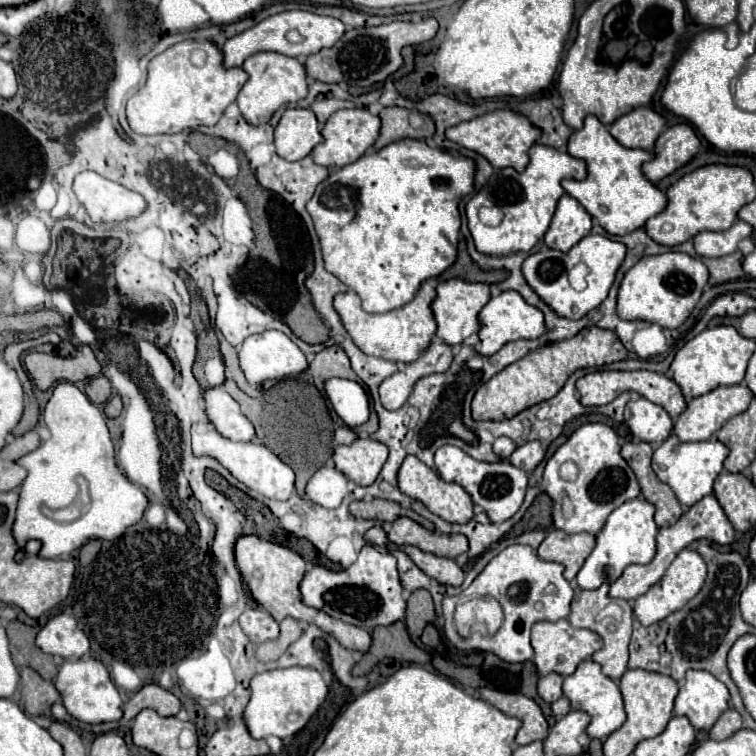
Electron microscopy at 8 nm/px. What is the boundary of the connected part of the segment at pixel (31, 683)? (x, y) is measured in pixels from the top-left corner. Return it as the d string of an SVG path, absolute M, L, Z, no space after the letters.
M24 667L20 671L20 693L24 699L26 713L30 717L42 715L54 701L58 701L58 691L52 681L44 681L36 671L30 667Z

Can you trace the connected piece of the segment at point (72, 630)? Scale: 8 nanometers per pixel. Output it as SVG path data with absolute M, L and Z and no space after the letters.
M66 606L54 615L38 633L36 647L40 647L48 655L58 657L74 657L80 659L90 651L88 637L78 629L71 606Z

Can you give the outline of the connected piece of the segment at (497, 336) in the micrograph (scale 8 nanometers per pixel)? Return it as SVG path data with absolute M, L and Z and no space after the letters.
M502 291L494 295L480 311L480 331L478 331L480 341L474 345L474 349L480 355L494 355L502 345L510 341L536 339L538 335L542 335L542 331L546 331L542 311L538 311L536 307L530 307L522 299L522 295L518 295L518 291Z

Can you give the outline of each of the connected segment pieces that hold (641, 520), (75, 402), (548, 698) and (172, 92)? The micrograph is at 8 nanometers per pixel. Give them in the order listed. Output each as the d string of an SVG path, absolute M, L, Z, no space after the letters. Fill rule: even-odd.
M642 495L622 503L618 509L614 509L602 527L602 531L596 535L596 547L588 555L586 563L576 575L576 583L580 589L596 589L602 583L612 583L618 579L624 571L624 567L632 563L650 563L656 555L656 533L658 527L654 523L654 505L648 503Z
M60 383L44 409L44 421L52 433L52 437L42 443L36 451L24 455L18 463L28 469L28 479L42 483L46 481L44 475L54 475L52 471L68 471L78 473L88 481L90 491L90 509L68 523L58 523L42 515L40 509L18 509L14 521L14 537L18 545L24 545L28 539L42 541L40 557L56 559L60 555L72 553L80 549L90 539L118 539L130 525L138 523L148 506L145 489L140 485L130 483L122 471L118 469L116 453L106 424L107 417L90 399L72 383ZM66 459L80 459L78 467ZM76 469L76 471L74 471ZM48 471L48 473L46 473Z
M558 673L542 675L538 681L538 695L546 703L554 703L556 699L560 699L562 697L562 677Z
M186 39L156 55L148 63L146 85L128 101L126 115L132 131L140 135L180 133L182 129L196 129L198 125L216 125L224 109L236 101L238 91L248 81L244 69L224 67L224 53L214 41ZM198 51L202 61L196 63Z

